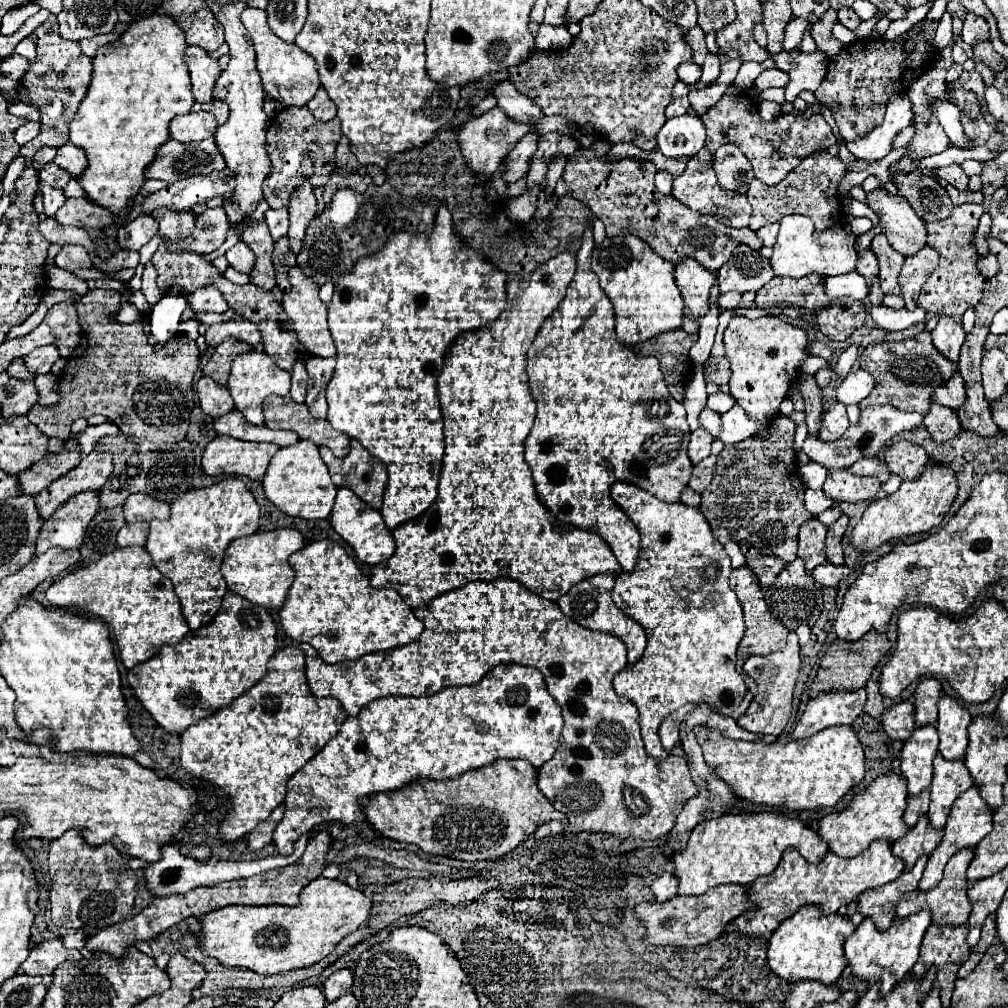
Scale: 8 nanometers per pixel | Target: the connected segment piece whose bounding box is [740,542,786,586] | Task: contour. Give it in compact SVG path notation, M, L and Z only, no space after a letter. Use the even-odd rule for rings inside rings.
M742 542L740 548L742 548L744 556L746 556L746 564L758 576L760 586L772 586L774 578L780 574L782 566L786 566L786 564L778 556L774 556L774 554L762 554L762 552L758 552L748 542Z

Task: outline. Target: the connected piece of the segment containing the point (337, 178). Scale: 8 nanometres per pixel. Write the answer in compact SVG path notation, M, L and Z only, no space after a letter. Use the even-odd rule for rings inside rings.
M338 172L324 186L324 202L328 204L332 194L338 188L350 188L350 190L356 190L356 192L366 192L368 184L370 184L370 176L360 176L356 172Z

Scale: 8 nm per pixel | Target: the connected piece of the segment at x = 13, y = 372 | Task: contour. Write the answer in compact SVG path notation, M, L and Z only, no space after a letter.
M22 358L20 360L14 360L10 366L8 366L8 370L6 370L10 376L14 376L14 378L34 378L34 374L30 374L24 366L22 366Z

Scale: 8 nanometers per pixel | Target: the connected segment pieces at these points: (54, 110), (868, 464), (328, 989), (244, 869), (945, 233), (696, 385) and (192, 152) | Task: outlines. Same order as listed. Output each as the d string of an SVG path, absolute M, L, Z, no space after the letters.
M50 14L50 18L42 26L38 26L38 30L34 30L30 38L36 40L38 56L36 56L36 62L26 72L26 76L22 78L22 82L18 84L18 98L24 104L30 102L36 108L40 108L42 134L34 138L30 144L22 146L20 154L24 158L32 158L42 146L60 148L68 142L68 124L72 122L92 80L92 58L88 58L80 50L78 42L60 38L58 22L54 14Z
M860 458L850 470L854 470L854 474L870 474L876 476L880 482L886 482L890 476L890 470L886 466L886 462L882 462L880 458Z
M344 968L344 970L336 970L332 976L328 976L328 980L322 984L322 990L324 990L326 1000L334 1002L342 994L350 992L350 986L352 986L352 972L348 968Z
M304 834L298 842L296 842L296 848L294 848L294 854L292 856L268 856L268 858L262 858L262 860L252 860L252 862L198 862L194 858L184 858L178 848L174 844L168 844L162 848L162 860L154 862L154 864L148 864L148 868L144 870L144 878L146 878L146 886L150 888L150 892L154 896L170 896L170 894L186 894L190 892L192 888L198 888L198 886L216 886L220 882L226 882L226 880L236 880L236 878L248 878L248 876L256 876L260 872L266 872L266 870L272 870L272 868L282 868L282 866L290 866L294 864L300 854L304 852L304 846L306 846L306 840L308 840L308 834Z
M962 204L952 210L952 214L946 220L930 222L926 224L928 238L926 244L934 248L940 256L940 264L934 268L934 272L928 276L926 284L922 286L922 292L918 296L918 306L926 312L944 314L944 316L962 316L968 308L974 308L982 298L982 286L984 278L976 270L976 248L972 242L972 236L978 228L978 220L984 214L982 204Z
M696 366L690 382L686 384L686 392L684 392L684 408L688 412L690 432L700 428L698 416L706 408L706 398L708 398L704 386L706 386L706 380L704 380L704 374L702 374L702 366Z
M214 138L186 144L178 140L168 140L160 148L158 158L150 164L150 170L146 170L146 178L156 178L164 180L166 184L174 184L194 174L222 170L224 166L226 160L220 154Z

